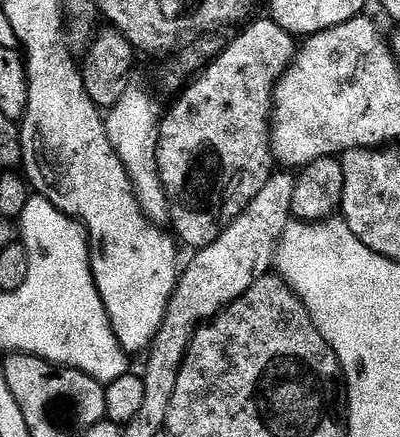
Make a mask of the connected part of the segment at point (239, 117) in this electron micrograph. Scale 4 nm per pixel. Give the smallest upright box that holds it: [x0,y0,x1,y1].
[157,16,297,248]

